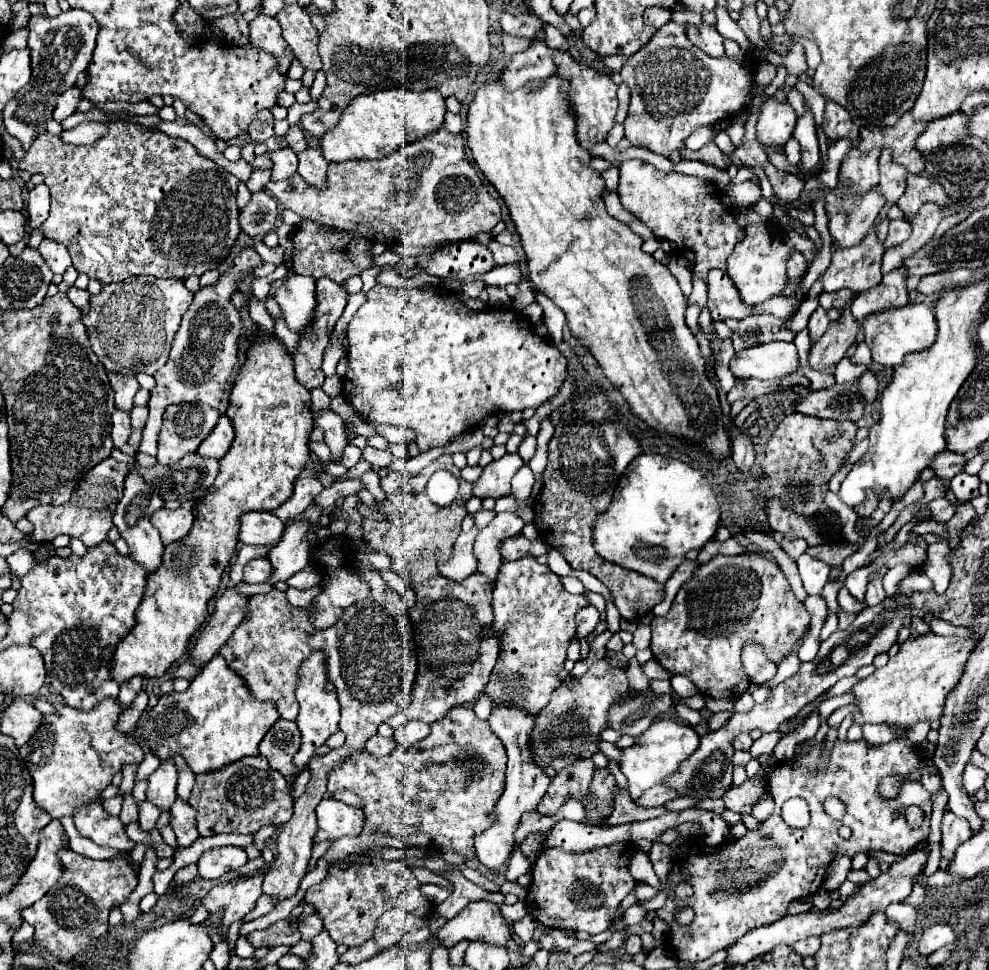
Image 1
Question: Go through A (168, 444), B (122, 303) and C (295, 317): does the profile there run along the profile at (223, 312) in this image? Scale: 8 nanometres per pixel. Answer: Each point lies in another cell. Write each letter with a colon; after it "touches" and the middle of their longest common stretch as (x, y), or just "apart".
A: touches (177, 403)
B: touches (175, 335)
C: apart

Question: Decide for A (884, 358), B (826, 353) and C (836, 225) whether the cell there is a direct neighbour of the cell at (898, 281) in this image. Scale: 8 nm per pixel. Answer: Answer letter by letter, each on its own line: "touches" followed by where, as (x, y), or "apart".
A: touches (883, 309)
B: touches (852, 314)
C: apart

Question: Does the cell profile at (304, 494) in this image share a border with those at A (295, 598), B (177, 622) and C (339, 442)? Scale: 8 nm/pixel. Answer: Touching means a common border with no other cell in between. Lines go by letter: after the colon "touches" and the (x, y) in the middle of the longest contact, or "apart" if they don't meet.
A: apart
B: touches (289, 497)
C: apart

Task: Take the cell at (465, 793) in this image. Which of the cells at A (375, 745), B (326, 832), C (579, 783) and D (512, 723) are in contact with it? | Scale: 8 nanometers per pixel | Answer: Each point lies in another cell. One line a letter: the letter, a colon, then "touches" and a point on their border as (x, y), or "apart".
A: touches (379, 755)
B: touches (359, 833)
C: apart
D: touches (504, 781)

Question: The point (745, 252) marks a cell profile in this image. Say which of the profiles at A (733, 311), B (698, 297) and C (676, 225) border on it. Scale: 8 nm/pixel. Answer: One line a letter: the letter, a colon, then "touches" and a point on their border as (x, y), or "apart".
A: touches (737, 290)
B: apart
C: touches (733, 249)

